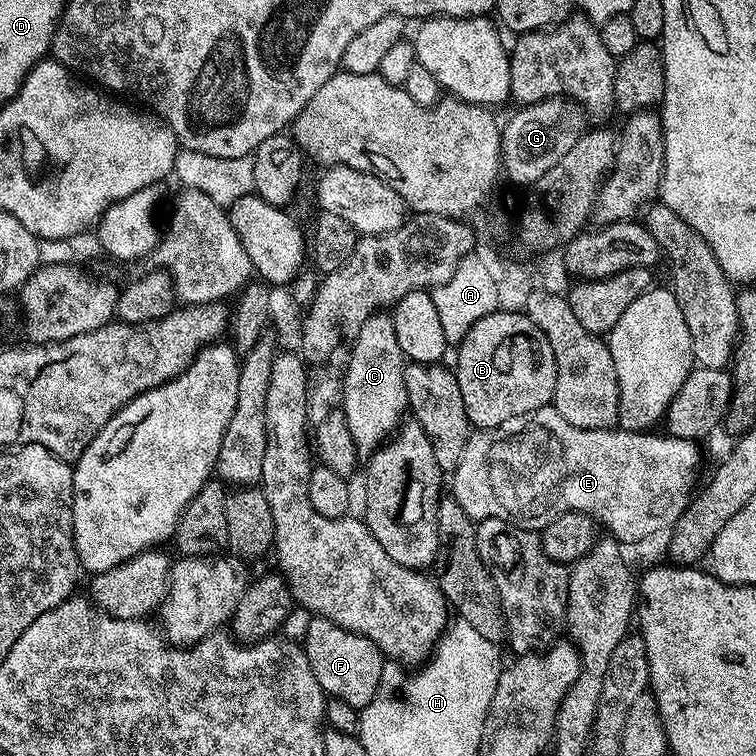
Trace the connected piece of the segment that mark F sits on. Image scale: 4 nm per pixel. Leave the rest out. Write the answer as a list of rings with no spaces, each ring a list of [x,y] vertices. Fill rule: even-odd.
[[[312,616],[304,628],[302,647],[309,660],[310,670],[325,697],[347,702],[357,710],[364,708],[378,694],[386,657],[370,638],[354,634],[321,616]]]

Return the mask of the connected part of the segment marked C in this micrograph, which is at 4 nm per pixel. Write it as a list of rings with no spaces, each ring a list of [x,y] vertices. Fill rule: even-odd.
[[[377,314],[366,318],[354,333],[353,340],[356,341],[348,360],[348,381],[345,379],[342,384],[342,411],[358,454],[368,458],[400,427],[409,411],[404,381],[406,358],[402,346],[398,346],[398,334],[394,334],[391,315]]]

